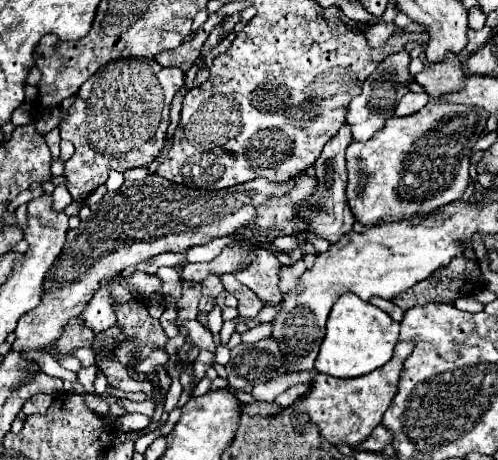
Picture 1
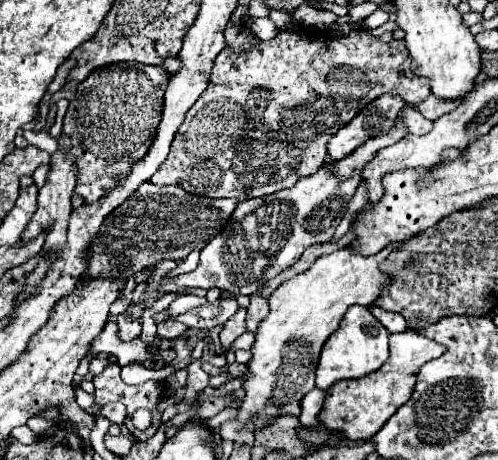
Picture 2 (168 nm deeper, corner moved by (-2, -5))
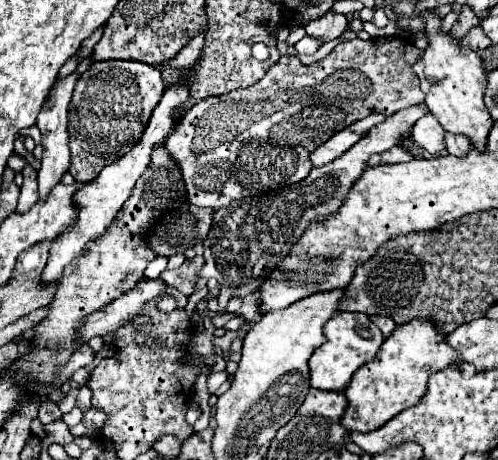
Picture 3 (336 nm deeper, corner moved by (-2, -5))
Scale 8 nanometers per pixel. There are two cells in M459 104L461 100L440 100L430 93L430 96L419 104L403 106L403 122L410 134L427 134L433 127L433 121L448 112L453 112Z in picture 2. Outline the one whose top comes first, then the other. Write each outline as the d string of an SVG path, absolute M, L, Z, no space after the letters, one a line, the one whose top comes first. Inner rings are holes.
M430 93L430 96L419 102L419 104L413 105L413 107L424 118L436 121L440 116L448 114L448 112L453 112L459 104L461 104L461 100L440 100Z
M413 105L403 106L403 122L410 134L423 135L431 131L433 121L428 120L414 109Z

